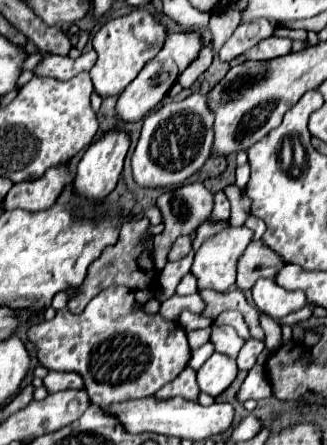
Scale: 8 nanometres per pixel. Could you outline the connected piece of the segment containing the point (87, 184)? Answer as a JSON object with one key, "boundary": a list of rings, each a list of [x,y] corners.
{"boundary":[[[125,129],[107,131],[99,141],[91,143],[89,149],[85,151],[83,159],[77,165],[77,175],[75,175],[75,181],[73,181],[75,191],[79,195],[83,195],[83,197],[97,199],[97,201],[107,197],[115,189],[117,179],[119,179],[119,175],[123,171],[123,161],[125,161],[129,145],[131,145],[131,137],[129,137],[129,131],[125,131]]]}

